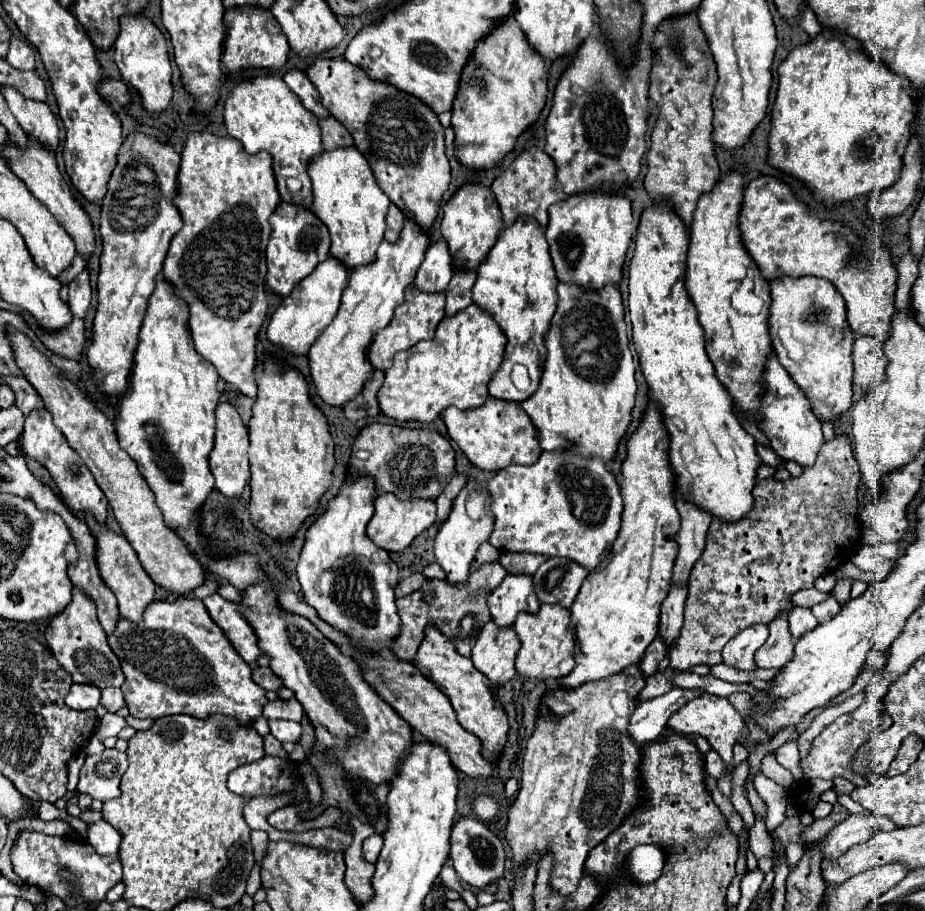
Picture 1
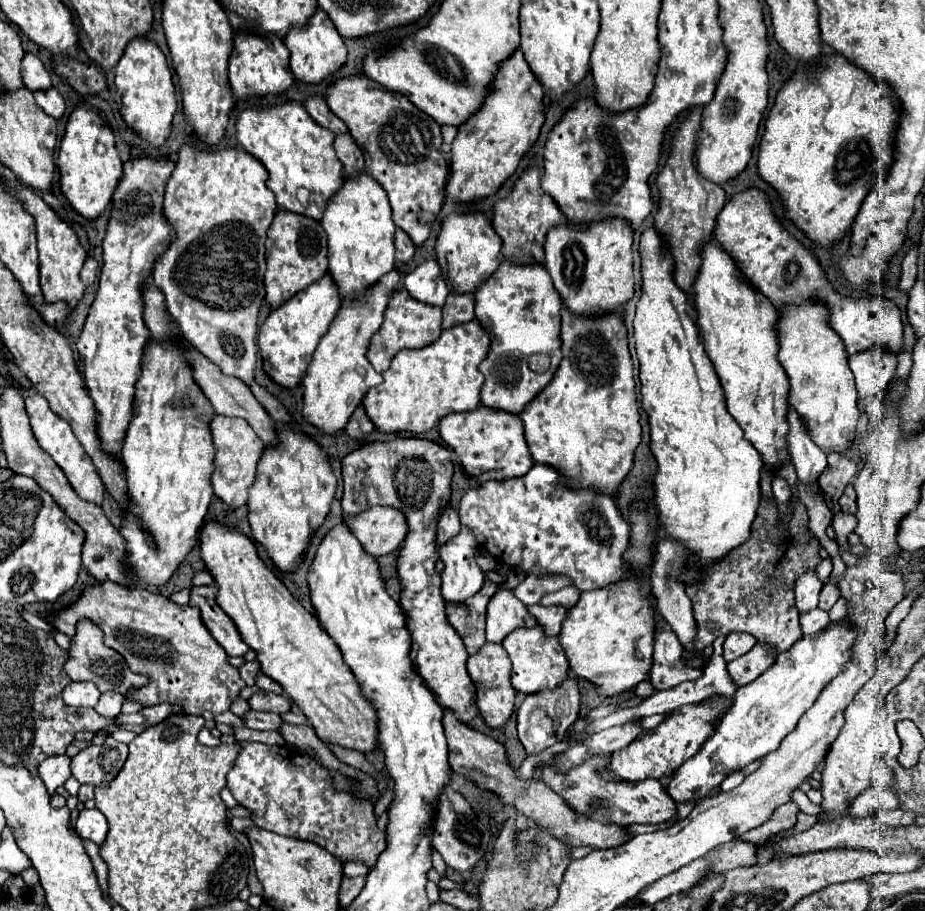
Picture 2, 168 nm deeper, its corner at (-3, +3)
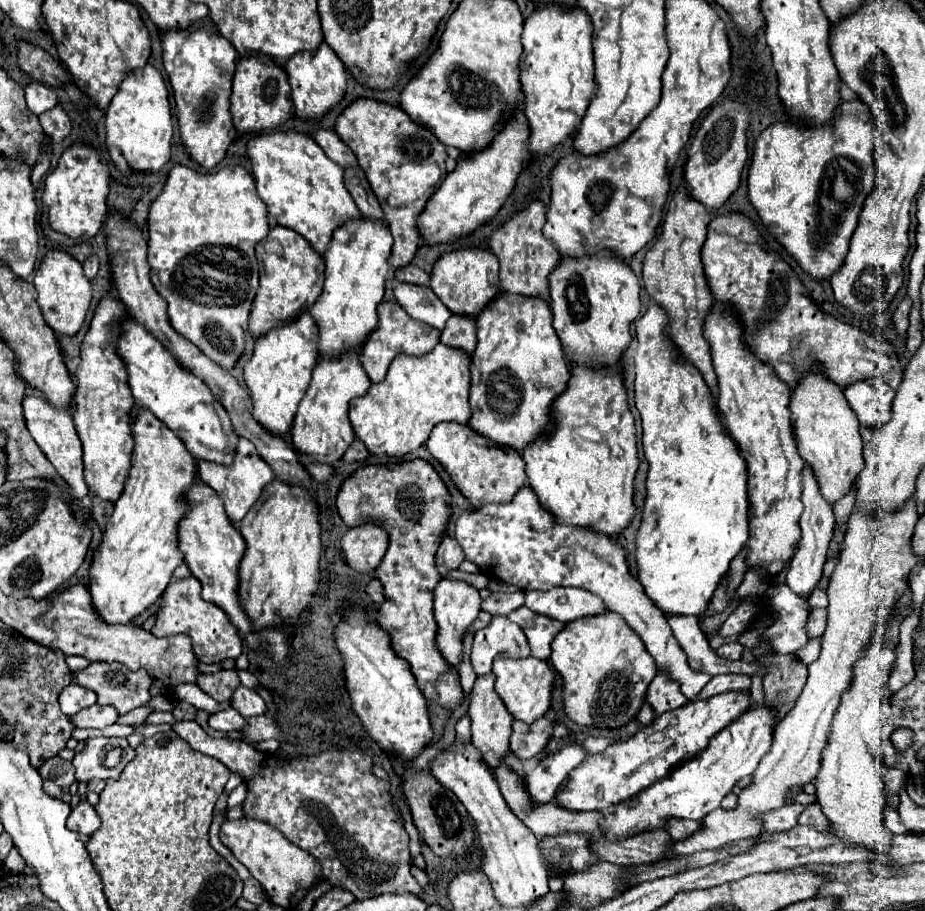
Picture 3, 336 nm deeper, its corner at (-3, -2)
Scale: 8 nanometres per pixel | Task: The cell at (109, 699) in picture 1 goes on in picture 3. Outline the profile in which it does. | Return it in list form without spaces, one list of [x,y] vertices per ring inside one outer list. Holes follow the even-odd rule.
[[[91,705],[71,717],[71,721],[75,721],[77,727],[87,727],[87,729],[103,729],[107,725],[113,725],[115,719],[117,719],[117,709],[113,709],[113,705],[107,707]]]

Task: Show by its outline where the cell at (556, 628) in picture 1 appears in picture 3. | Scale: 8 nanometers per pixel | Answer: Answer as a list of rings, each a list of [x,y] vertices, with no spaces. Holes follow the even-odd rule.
[[[501,655],[493,663],[493,673],[497,677],[495,689],[515,719],[533,723],[535,719],[539,719],[541,715],[547,713],[547,709],[551,705],[553,687],[555,687],[555,671],[553,671],[551,661],[543,661],[543,659],[535,659],[535,657],[509,659],[509,657]]]

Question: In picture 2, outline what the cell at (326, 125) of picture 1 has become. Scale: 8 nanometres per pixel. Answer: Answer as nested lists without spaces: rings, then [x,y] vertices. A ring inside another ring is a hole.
[[[339,134],[335,136],[335,152],[337,158],[343,162],[345,174],[351,178],[355,174],[361,174],[365,170],[365,160],[361,148],[353,142],[351,134]]]

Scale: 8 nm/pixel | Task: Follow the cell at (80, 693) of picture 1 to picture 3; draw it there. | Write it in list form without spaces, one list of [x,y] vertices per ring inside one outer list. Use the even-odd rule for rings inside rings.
[[[75,683],[67,685],[67,687],[61,691],[61,695],[59,695],[61,711],[63,711],[65,715],[69,715],[69,717],[75,715],[75,713],[79,713],[79,711],[85,709],[85,707],[91,707],[95,701],[97,701],[97,697],[95,697],[95,693],[93,693],[91,689],[79,687],[79,685],[75,685]]]

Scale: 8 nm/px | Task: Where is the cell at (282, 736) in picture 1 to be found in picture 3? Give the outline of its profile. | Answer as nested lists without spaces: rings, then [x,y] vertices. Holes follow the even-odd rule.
[[[227,707],[215,715],[209,715],[209,725],[213,729],[231,733],[231,731],[241,731],[247,725],[247,719],[233,707]]]

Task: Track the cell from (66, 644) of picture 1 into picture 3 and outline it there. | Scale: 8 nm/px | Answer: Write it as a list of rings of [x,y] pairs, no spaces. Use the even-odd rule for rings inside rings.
[[[91,663],[83,671],[75,671],[73,683],[87,687],[97,693],[97,705],[113,705],[117,713],[127,713],[135,707],[141,707],[149,701],[149,689],[151,689],[151,677],[147,671],[129,671],[119,663]]]

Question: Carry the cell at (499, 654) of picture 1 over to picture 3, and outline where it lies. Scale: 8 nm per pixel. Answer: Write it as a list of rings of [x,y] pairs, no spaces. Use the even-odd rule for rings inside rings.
[[[479,675],[475,681],[475,687],[469,695],[469,707],[467,713],[471,717],[471,733],[473,733],[473,745],[483,753],[483,761],[489,763],[489,767],[495,767],[503,761],[503,757],[509,753],[509,737],[511,737],[511,713],[507,713],[507,707],[503,705],[501,697],[495,693],[495,675]]]

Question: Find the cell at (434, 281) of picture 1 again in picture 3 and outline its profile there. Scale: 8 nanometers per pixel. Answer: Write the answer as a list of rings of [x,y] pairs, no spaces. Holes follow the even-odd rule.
[[[395,283],[395,299],[397,303],[413,317],[435,329],[443,329],[445,321],[451,317],[447,307],[439,301],[427,285],[413,285],[413,283]]]

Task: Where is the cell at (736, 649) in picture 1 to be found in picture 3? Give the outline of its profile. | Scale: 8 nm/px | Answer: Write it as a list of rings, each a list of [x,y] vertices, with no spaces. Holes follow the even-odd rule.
[[[731,641],[731,643],[721,645],[721,647],[717,649],[717,653],[719,653],[721,657],[729,659],[729,661],[737,661],[737,659],[741,659],[741,655],[743,655],[743,645],[737,643],[737,641]]]

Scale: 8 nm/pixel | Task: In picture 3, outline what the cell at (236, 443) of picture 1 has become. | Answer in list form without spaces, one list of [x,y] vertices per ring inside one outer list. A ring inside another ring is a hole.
[[[239,437],[235,459],[233,459],[231,465],[199,461],[197,467],[199,467],[199,479],[217,493],[217,497],[223,501],[225,511],[227,511],[231,521],[241,521],[247,515],[247,511],[253,507],[253,503],[261,497],[263,487],[269,481],[273,481],[273,477],[275,477],[271,467],[259,457],[255,445],[251,441],[247,441],[245,437]]]

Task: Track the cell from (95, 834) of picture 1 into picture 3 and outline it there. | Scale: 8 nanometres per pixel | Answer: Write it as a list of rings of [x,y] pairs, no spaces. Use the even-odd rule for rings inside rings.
[[[81,801],[75,809],[71,809],[67,827],[71,831],[77,831],[83,839],[89,839],[101,827],[101,821],[99,821],[95,809],[87,801]]]

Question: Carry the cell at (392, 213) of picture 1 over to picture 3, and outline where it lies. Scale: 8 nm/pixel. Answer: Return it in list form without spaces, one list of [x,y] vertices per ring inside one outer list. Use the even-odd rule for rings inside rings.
[[[405,265],[395,269],[395,279],[403,281],[403,283],[417,283],[417,285],[429,285],[429,275],[415,267],[415,265]]]

